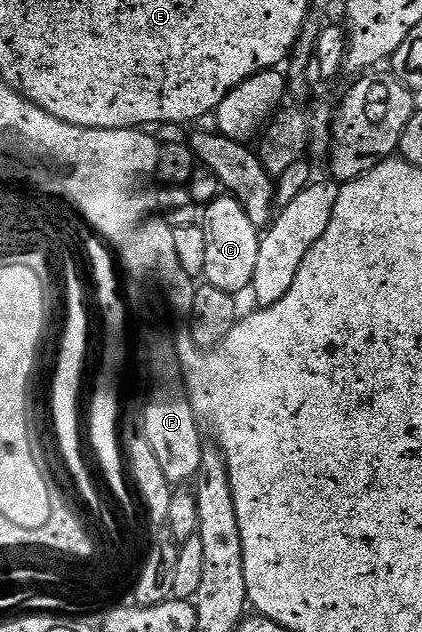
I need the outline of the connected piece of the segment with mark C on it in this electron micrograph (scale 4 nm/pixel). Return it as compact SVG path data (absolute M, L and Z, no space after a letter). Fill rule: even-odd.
M230 195L214 199L202 213L202 224L206 231L206 271L203 280L233 295L251 290L254 279L254 262L258 259L261 230L250 223L250 215Z

